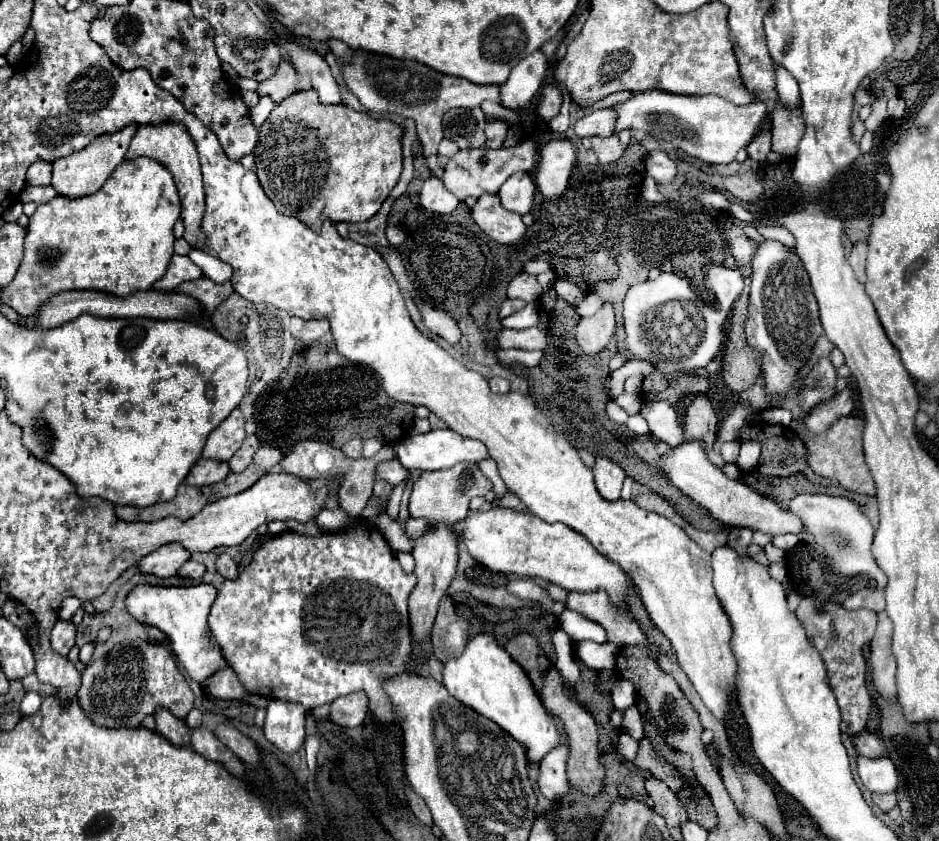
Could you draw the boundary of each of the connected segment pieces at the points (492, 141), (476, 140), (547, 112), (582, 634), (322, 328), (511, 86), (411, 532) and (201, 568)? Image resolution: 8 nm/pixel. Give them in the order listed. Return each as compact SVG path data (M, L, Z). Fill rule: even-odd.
M488 122L486 124L486 142L488 142L488 148L500 148L504 138L508 136L508 124L504 122Z
M452 108L444 114L444 136L458 144L460 150L472 150L472 148L486 148L484 142L484 122L486 116L480 108Z
M546 86L542 90L542 96L540 96L538 114L544 120L550 120L550 118L554 118L560 112L560 104L562 104L562 92L556 86Z
M566 608L562 612L562 616L559 616L559 621L560 627L566 630L566 634L574 642L582 642L582 640L606 642L606 630L600 624L596 624L596 622L592 622L592 620L580 616L580 614L576 614L574 610Z
M292 318L290 322L290 330L292 330L292 336L296 340L302 340L302 342L316 342L318 338L322 338L330 326L326 320L302 320L302 318Z
M536 50L528 58L520 60L510 78L500 86L500 98L504 108L522 108L532 100L532 96L540 90L544 78L548 74L548 58L542 50Z
M410 518L410 520L406 522L406 534L408 534L408 538L416 538L416 536L420 536L420 534L424 532L424 528L426 528L426 522L424 522L422 518L418 518L418 520Z
M188 560L188 562L178 570L180 576L184 576L184 578L194 578L194 580L202 578L204 572L206 572L206 566L200 564L200 562L194 562L194 560Z

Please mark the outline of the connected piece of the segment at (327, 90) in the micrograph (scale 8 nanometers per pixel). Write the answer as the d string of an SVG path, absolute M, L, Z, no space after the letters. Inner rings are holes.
M276 38L276 44L288 54L294 70L300 76L310 80L312 88L320 96L320 102L324 102L324 104L338 104L340 102L338 84L330 72L330 66L326 64L326 60L318 52L302 48L300 44L284 40L284 38Z

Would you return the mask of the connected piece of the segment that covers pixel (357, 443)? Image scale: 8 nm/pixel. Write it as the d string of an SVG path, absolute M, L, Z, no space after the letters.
M352 436L340 450L352 460L360 460L362 458L362 448L364 448L364 438L362 436Z

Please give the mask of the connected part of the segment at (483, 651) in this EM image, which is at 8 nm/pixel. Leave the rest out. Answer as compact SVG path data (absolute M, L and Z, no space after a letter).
M476 634L468 640L464 652L458 658L448 658L442 666L444 688L462 704L490 718L504 728L514 740L528 748L528 762L540 764L540 760L556 746L558 732L548 720L542 700L534 690L530 678L518 662L498 644L490 634Z

